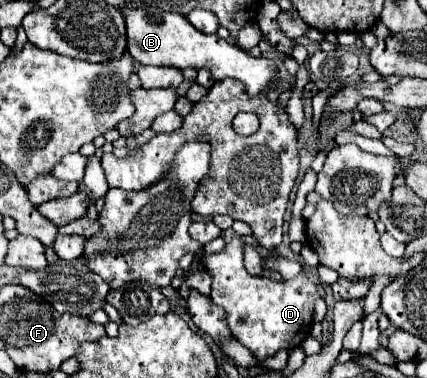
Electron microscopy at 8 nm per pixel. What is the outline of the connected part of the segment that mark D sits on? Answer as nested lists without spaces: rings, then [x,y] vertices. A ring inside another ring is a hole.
[[[239,237],[231,239],[225,251],[207,255],[201,261],[213,277],[211,299],[225,309],[231,335],[241,341],[255,359],[263,361],[275,355],[279,349],[291,351],[307,339],[307,331],[313,323],[315,299],[319,297],[319,293],[315,283],[309,281],[305,273],[283,283],[249,275],[243,267],[243,241]]]

